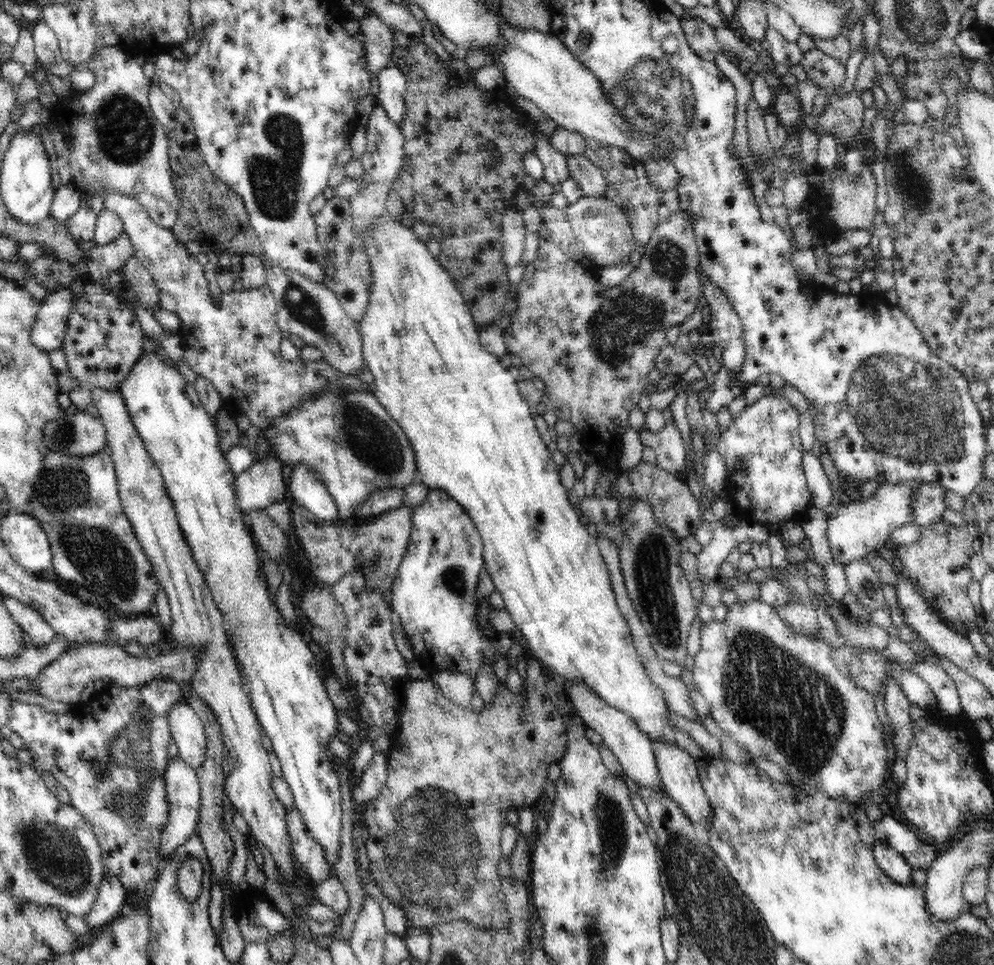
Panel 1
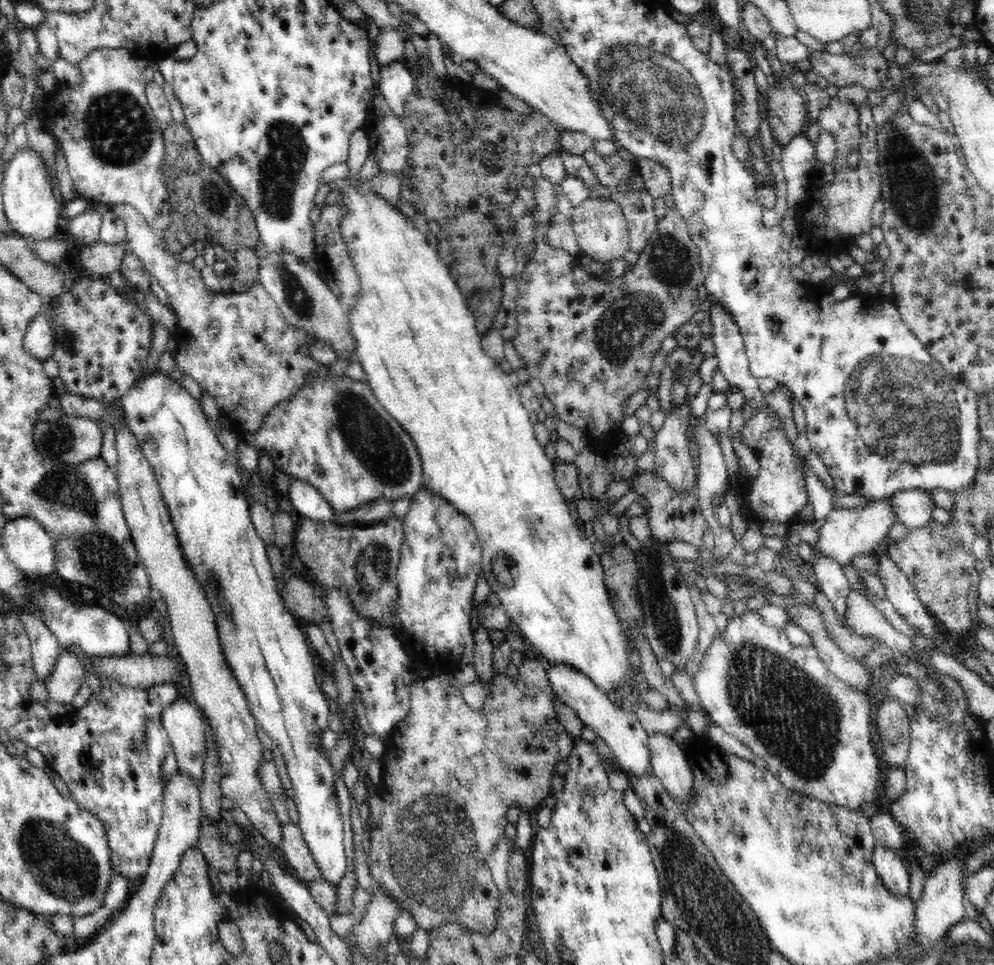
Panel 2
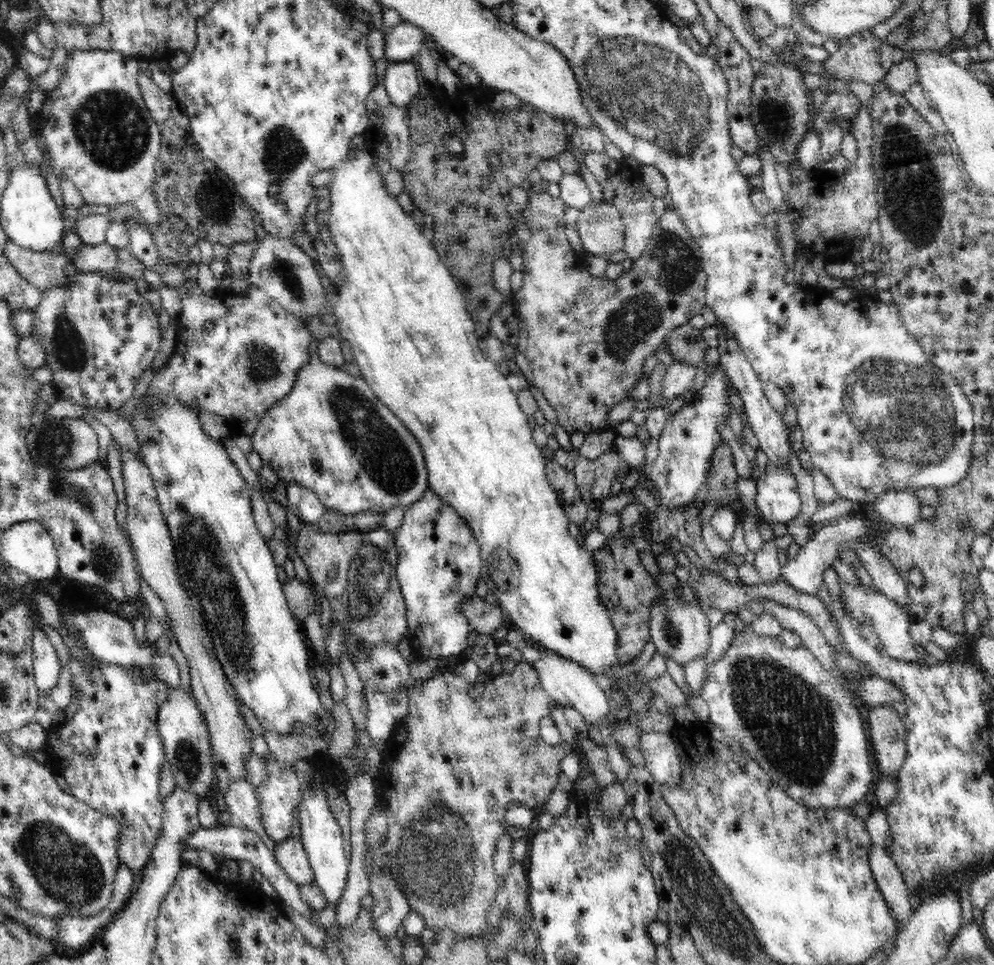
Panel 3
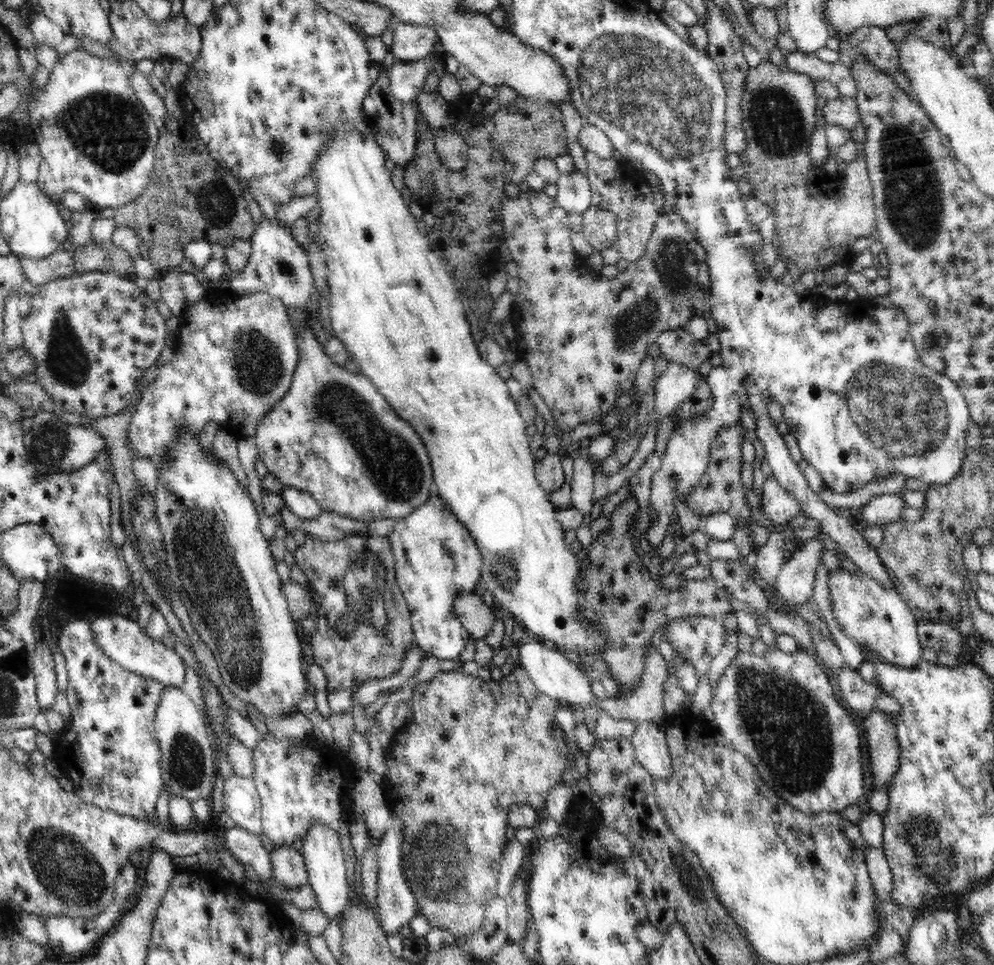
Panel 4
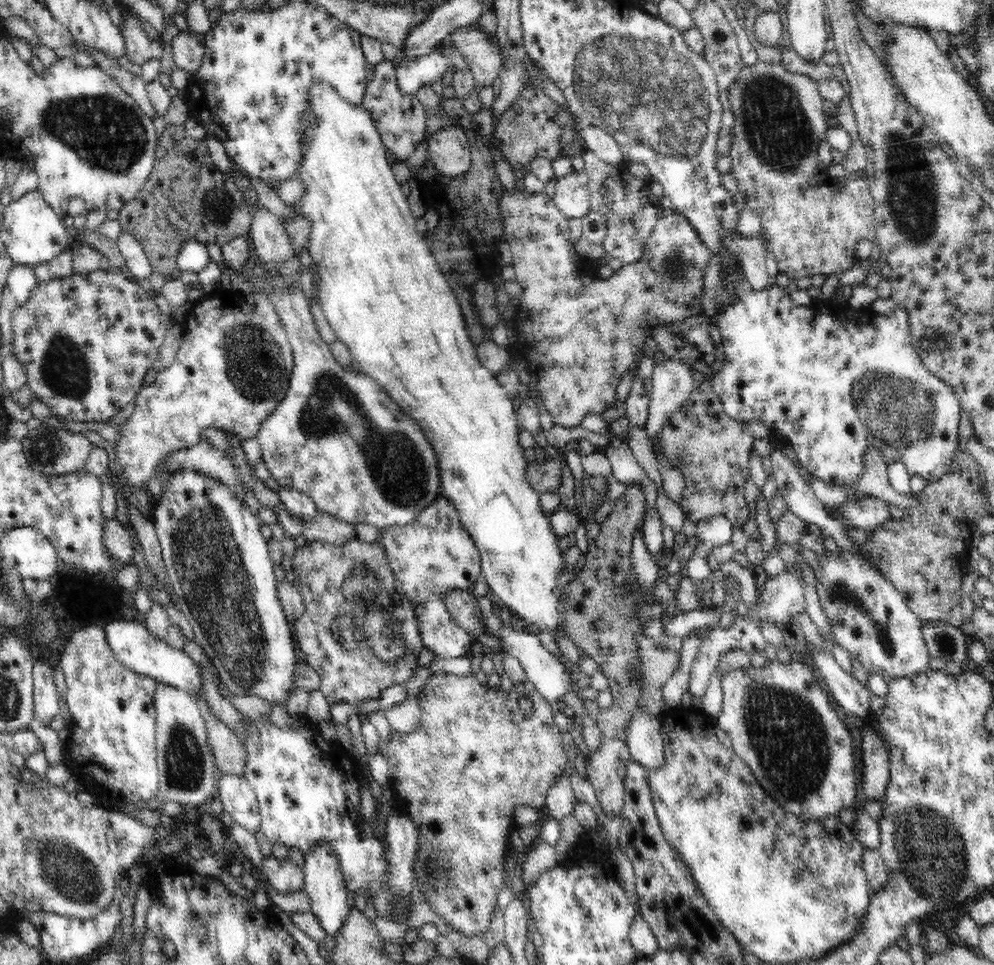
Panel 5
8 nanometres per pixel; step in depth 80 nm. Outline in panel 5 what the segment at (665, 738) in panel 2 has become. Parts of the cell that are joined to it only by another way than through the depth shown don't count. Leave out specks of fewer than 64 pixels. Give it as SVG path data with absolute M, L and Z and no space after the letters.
M638 707L625 728L626 743L634 762L640 763L644 768L657 768L666 761L667 754L660 730L660 719L654 718L647 710L641 710L641 707Z

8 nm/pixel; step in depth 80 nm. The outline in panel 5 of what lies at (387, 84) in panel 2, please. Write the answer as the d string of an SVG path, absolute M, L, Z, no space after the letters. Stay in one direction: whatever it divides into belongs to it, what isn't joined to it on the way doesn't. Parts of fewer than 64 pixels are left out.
M436 50L428 55L421 55L420 57L405 57L402 61L397 63L394 67L395 77L399 91L402 94L414 94L420 90L420 87L432 85L436 80L442 78L447 68L453 66L453 71L464 70L470 71L468 63L464 61L464 56L460 55L460 51L451 50L449 53L444 50Z

